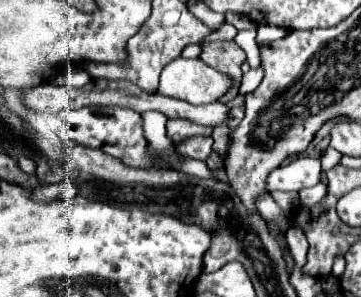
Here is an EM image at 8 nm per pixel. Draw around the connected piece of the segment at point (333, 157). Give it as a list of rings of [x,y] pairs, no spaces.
[[[328,147],[325,150],[324,155],[321,156],[321,164],[322,165],[322,172],[326,172],[328,170],[328,166],[325,164],[337,164],[340,160],[340,158],[342,157],[342,154],[338,151],[336,151],[334,148],[332,147]]]

